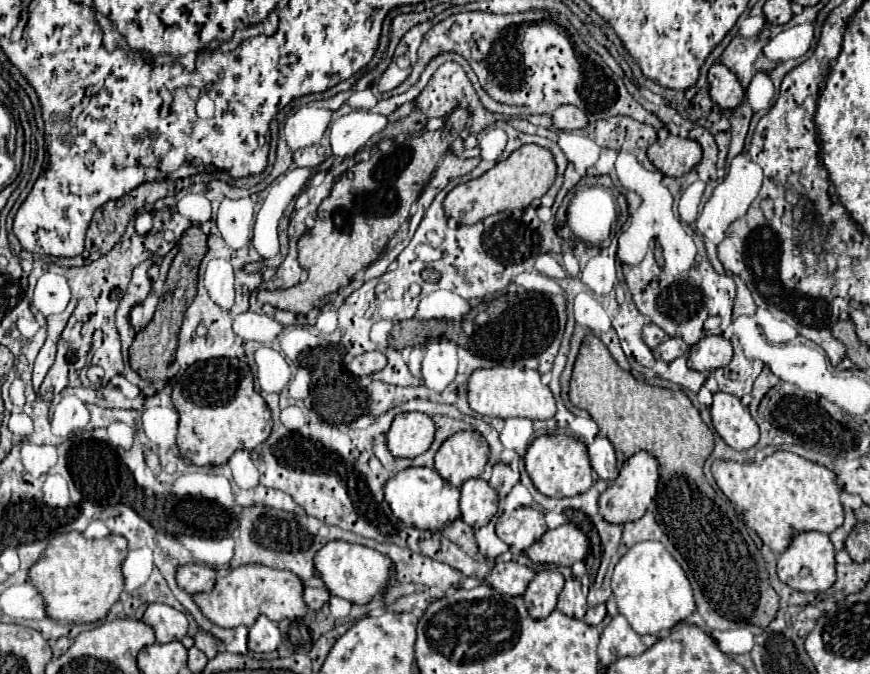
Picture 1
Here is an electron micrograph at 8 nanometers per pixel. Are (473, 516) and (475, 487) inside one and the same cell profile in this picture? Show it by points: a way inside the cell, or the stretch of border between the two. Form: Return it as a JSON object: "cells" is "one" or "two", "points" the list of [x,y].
{"cells":"one","points":[[478,502]]}

